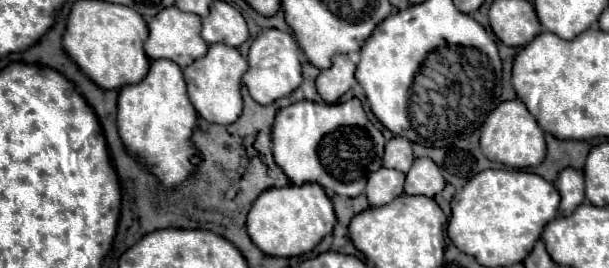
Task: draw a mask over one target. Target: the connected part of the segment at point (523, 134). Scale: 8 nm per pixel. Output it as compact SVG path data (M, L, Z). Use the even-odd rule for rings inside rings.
M519 99L503 101L499 107L491 111L491 117L487 117L487 121L481 127L481 149L487 159L519 169L537 167L547 153L541 127L537 125L535 117L527 111L525 103Z

